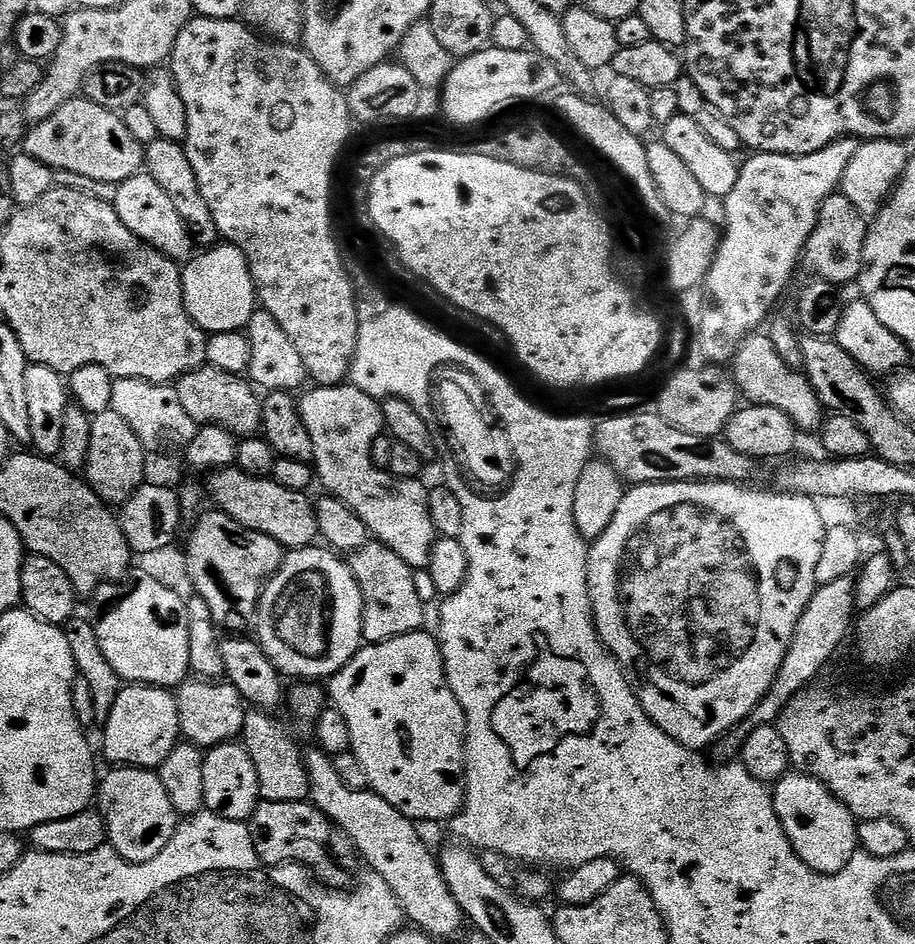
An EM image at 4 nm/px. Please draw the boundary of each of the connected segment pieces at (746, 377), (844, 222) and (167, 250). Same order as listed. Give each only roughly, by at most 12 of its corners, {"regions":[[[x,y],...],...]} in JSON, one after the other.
{"regions":[[[766,334],[742,342],[730,372],[745,401],[819,429],[822,405]],[[837,190],[804,247],[817,281],[859,281],[869,221]],[[147,172],[115,189],[119,220],[179,264],[195,253],[174,202]]]}

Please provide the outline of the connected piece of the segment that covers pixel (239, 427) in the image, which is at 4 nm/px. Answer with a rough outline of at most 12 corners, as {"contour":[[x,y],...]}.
{"contour":[[205,366],[174,387],[198,426],[261,431],[262,400],[244,376]]}

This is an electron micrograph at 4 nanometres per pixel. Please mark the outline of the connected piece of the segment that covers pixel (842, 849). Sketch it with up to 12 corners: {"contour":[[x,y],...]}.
{"contour":[[777,780],[774,810],[798,858],[824,876],[858,851],[852,811],[820,780]]}

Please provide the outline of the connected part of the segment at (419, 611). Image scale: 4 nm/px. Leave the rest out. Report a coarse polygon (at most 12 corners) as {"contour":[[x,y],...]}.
{"contour":[[379,542],[361,555],[364,639],[425,627],[414,569]]}

